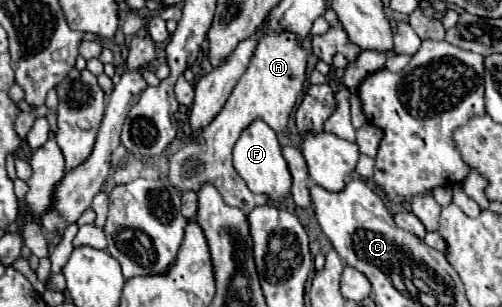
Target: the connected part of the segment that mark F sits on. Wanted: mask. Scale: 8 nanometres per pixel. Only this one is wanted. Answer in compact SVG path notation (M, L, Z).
M255 119L249 127L243 129L233 149L233 167L253 193L265 193L271 201L281 201L289 195L291 175L281 155L281 145L275 131L263 119Z

